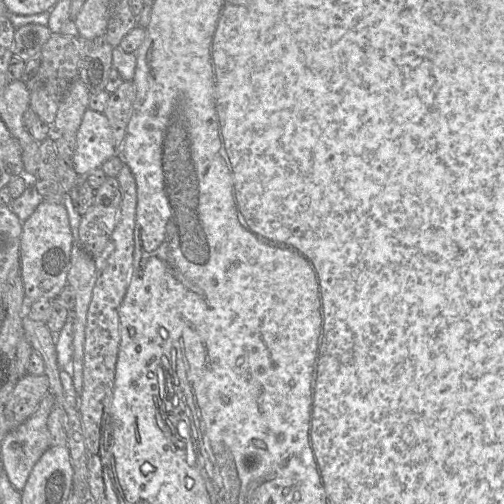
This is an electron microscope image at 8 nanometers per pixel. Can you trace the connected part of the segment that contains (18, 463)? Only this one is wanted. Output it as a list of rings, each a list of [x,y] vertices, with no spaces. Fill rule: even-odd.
[[[47,393],[40,401],[37,410],[20,426],[8,432],[1,442],[1,468],[7,474],[7,477],[15,489],[22,492],[29,475],[44,454],[51,447],[50,435],[47,427],[47,420],[51,410],[55,405],[53,395]]]

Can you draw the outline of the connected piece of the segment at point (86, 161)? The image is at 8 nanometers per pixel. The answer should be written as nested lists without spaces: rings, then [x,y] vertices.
[[[88,108],[76,133],[76,150],[72,157],[74,170],[80,176],[85,176],[101,168],[114,155],[114,137],[107,117]]]

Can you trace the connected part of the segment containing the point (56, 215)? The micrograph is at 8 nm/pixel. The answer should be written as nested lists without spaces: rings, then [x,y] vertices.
[[[41,202],[32,215],[22,223],[20,239],[20,274],[25,293],[25,304],[35,300],[57,298],[68,284],[73,236],[68,214],[63,204]]]

